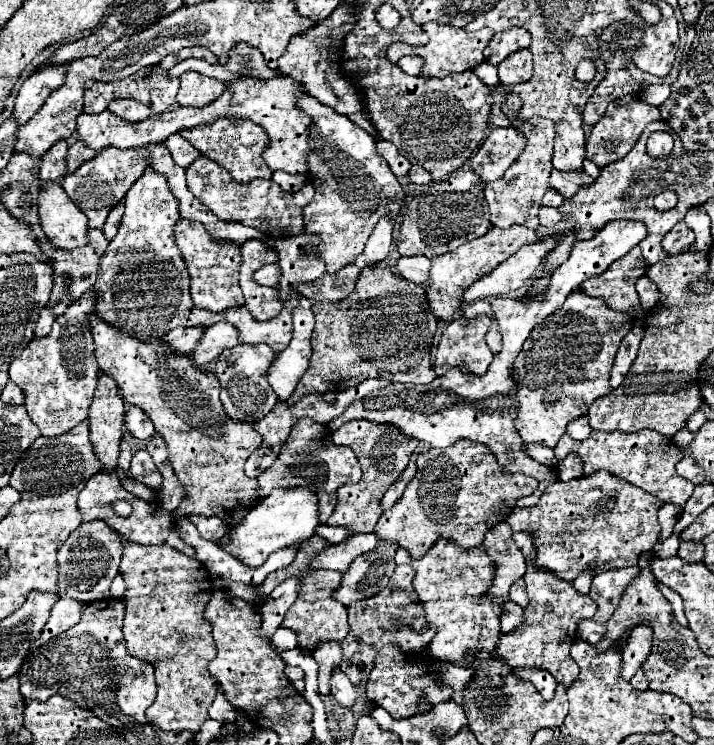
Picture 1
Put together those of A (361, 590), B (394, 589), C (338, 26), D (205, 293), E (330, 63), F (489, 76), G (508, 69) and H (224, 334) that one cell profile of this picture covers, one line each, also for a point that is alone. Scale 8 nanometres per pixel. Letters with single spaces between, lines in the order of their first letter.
A
B
C E
D
F
G
H

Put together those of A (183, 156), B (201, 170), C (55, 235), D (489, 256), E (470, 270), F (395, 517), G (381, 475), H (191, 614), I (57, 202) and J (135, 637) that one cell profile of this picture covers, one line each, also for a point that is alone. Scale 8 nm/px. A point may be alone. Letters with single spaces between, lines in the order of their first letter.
A
B
C I
D E
F
G
H J

